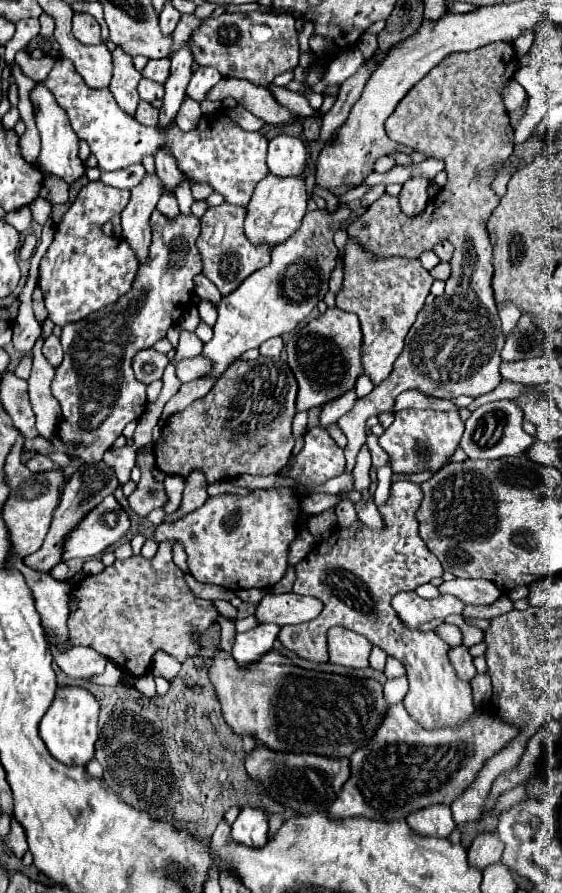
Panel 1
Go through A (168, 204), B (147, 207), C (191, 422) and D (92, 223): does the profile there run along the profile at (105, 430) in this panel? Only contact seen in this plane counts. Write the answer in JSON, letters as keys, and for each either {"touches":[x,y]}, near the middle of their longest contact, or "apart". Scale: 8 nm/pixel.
{"A":{"touches":[165,214]},"B":{"touches":[151,237]},"C":"apart","D":{"touches":[108,304]}}

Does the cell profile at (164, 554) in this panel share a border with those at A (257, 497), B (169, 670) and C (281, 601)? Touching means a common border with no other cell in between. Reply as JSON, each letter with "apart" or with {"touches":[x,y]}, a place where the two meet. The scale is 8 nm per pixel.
{"A":{"touches":[167,539]},"B":{"touches":[167,654]},"C":"apart"}

